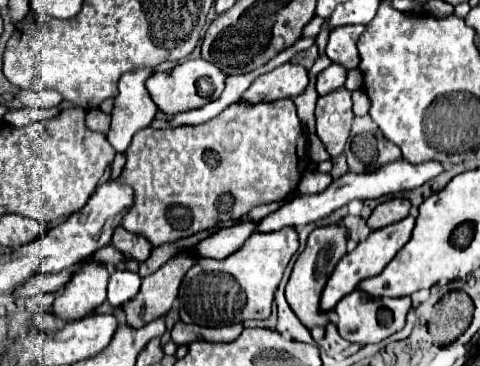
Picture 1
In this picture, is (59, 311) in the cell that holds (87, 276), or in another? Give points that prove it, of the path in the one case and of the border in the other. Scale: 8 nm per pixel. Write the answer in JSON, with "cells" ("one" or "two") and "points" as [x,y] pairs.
{"cells":"one","points":[[77,293]]}

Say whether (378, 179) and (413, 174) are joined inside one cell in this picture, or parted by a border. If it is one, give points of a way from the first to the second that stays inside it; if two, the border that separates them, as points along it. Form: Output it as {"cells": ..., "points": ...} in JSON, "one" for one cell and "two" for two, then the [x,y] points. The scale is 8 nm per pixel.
{"cells":"one","points":[[396,177]]}

